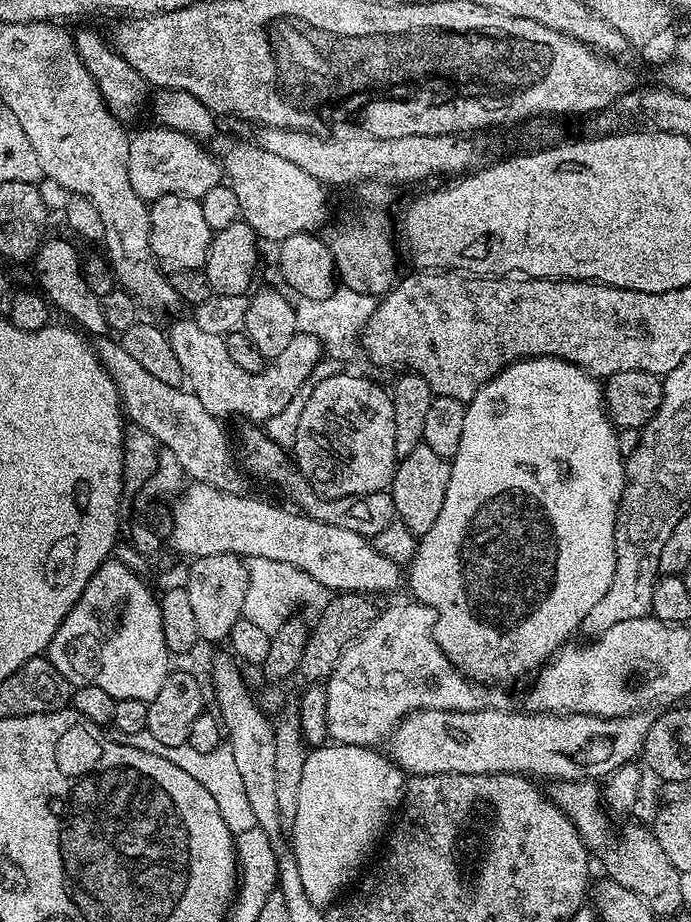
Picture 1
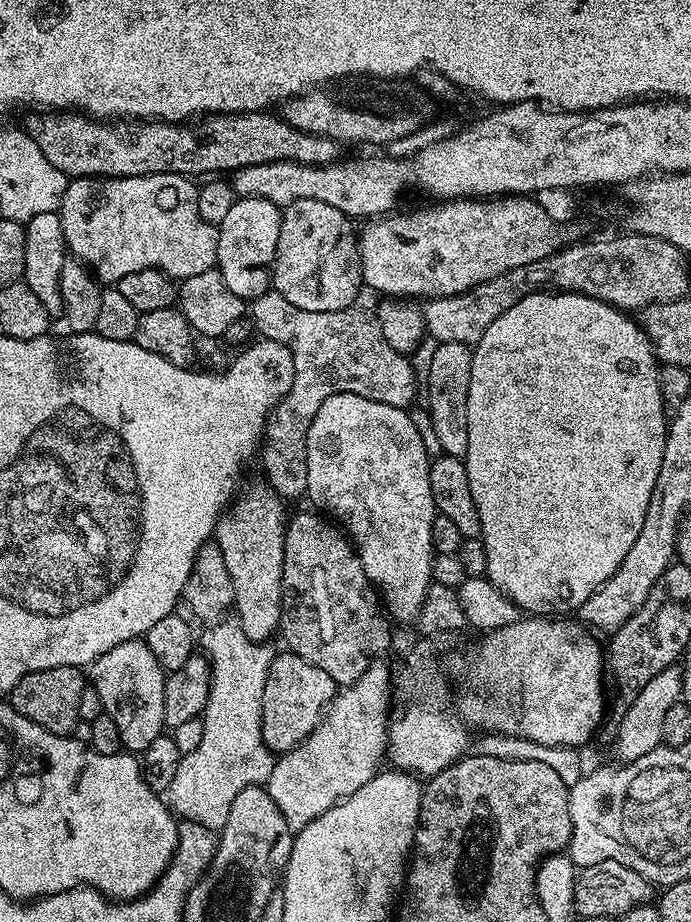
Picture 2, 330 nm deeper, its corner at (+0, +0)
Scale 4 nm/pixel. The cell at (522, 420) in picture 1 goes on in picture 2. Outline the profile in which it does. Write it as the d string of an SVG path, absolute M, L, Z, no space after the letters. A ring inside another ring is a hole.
M535 292L510 306L490 326L486 326L486 334L472 348L472 365L470 366L470 394L466 398L466 426L468 427L468 445L466 454L463 456L466 474L470 478L470 494L474 494L474 506L478 506L478 518L480 519L479 539L484 541L486 546L486 579L495 586L502 594L506 594L520 609L521 613L531 614L536 618L560 618L565 614L575 613L602 585L613 576L622 566L622 558L630 554L630 546L634 546L634 538L638 538L638 533L642 530L642 522L646 522L646 506L650 506L650 494L654 494L654 482L658 482L658 470L662 466L662 454L666 446L668 437L669 421L664 420L666 409L662 390L660 389L661 365L656 359L656 353L652 350L652 343L648 340L647 334L635 319L632 320L627 311L616 308L612 304L602 302L598 298L590 298L586 294L577 292Z

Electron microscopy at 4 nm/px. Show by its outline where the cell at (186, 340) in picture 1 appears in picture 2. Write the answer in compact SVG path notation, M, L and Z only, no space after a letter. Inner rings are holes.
M273 288L249 305L248 316L253 329L263 339L286 346L294 358L294 382L268 415L262 444L267 487L274 489L285 501L303 497L308 491L306 434L310 434L310 422L314 422L314 414L318 414L326 398L345 392L407 409L416 396L416 372L408 361L411 359L382 338L380 322L375 315L367 316L358 309L353 306L333 312L301 310L298 306L290 306L290 302Z

